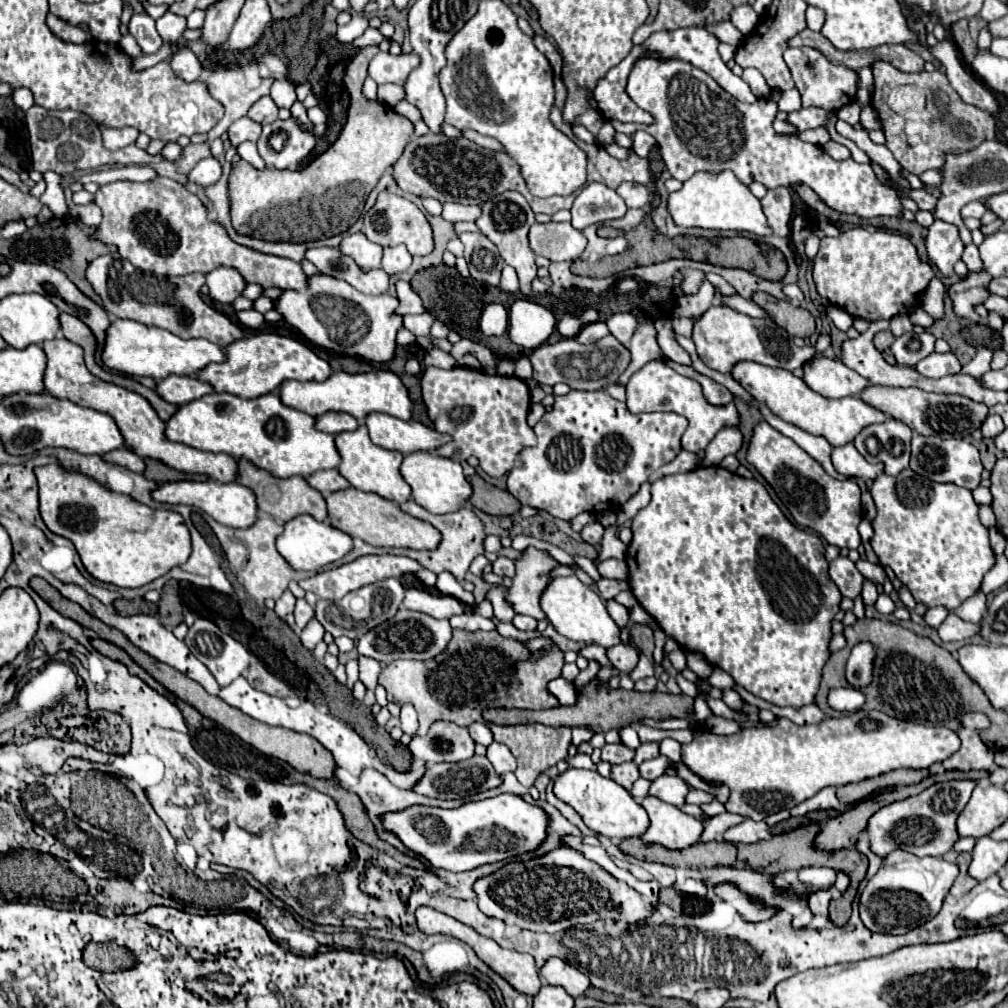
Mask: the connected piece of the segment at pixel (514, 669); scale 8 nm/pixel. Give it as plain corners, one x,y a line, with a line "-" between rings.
454,629
452,641
436,657
426,661
400,659
388,663
378,683
388,691
388,701
398,705
412,703
418,711
420,727
416,735
426,735
434,721
450,721
468,727
474,721
484,723
482,711
488,707
506,709
550,709
560,707
548,691
548,681
560,677
564,651
558,645
544,649
538,659
528,659
530,651
522,641
506,639
498,631

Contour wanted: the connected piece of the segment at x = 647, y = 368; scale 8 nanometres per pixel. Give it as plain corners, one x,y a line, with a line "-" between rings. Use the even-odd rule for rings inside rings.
650,361
646,363
642,369
638,369
628,385
626,385
626,395
628,395
628,409
632,413
654,413
654,411
670,411
670,413
678,413
684,415
688,419
688,429
684,433
684,441
682,441
682,449
686,451
702,451
706,449
706,445
714,439
714,435
724,427
724,425
738,425
738,411
734,407
734,403
728,403
724,407
714,407
710,405
704,395
702,395
702,387
698,381
684,377
680,373
676,373
674,369
670,369
666,363
662,361

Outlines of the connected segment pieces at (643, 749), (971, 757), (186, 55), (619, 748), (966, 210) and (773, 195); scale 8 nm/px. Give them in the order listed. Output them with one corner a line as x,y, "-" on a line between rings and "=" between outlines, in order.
642,743
642,745
636,749
634,761
640,765
642,761
646,761
646,759
656,759
658,755
660,755
660,743
=
968,712
962,718
962,729
958,731
962,739
960,751
956,751
950,759
942,761
942,765
952,771
972,771
972,769
992,769
994,753
980,741
978,729
988,727
988,719
982,713
=
174,47
170,65
172,65
174,73
176,73
180,79
184,79
186,83
196,81
196,79
200,77
200,73
202,73
202,65
200,65
200,61
196,59
196,55
194,55
188,47
184,47
184,49
=
604,745
602,749
602,761
610,765
632,761
632,755
634,755
634,749
628,749
624,745
=
972,201
972,203
968,203
968,205
964,205
962,207
962,217
976,217
976,219
982,219
982,215
984,215
984,205
980,203
980,201
=
776,187
760,199
762,211
768,219
772,231
780,237
790,237
790,221
792,221
792,193
788,187

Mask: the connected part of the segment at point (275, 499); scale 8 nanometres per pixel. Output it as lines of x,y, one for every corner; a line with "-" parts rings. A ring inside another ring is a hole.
240,459
238,461
238,469
240,469
238,483
246,485
248,489
252,489
256,493
256,497
258,497
258,509
268,513
268,515
272,515
274,519
290,521
290,519
294,519
296,515
302,515
302,513
312,515
316,521
326,521
328,519
326,501
324,501
322,493
316,491
314,487
310,487
304,477
280,479
280,477
274,477
268,471
256,467
254,463
248,463
248,459

